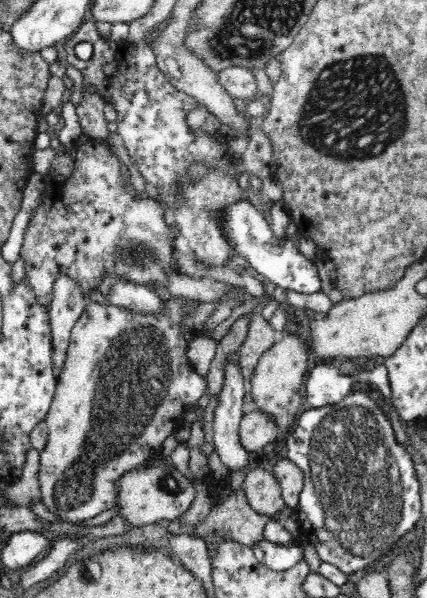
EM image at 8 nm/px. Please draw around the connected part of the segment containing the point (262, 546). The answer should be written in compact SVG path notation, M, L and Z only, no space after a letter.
M264 536L251 548L255 558L267 569L271 571L287 571L289 568L295 567L295 564L298 564L303 559L304 543L300 537L298 539L293 547L285 547L267 540Z

